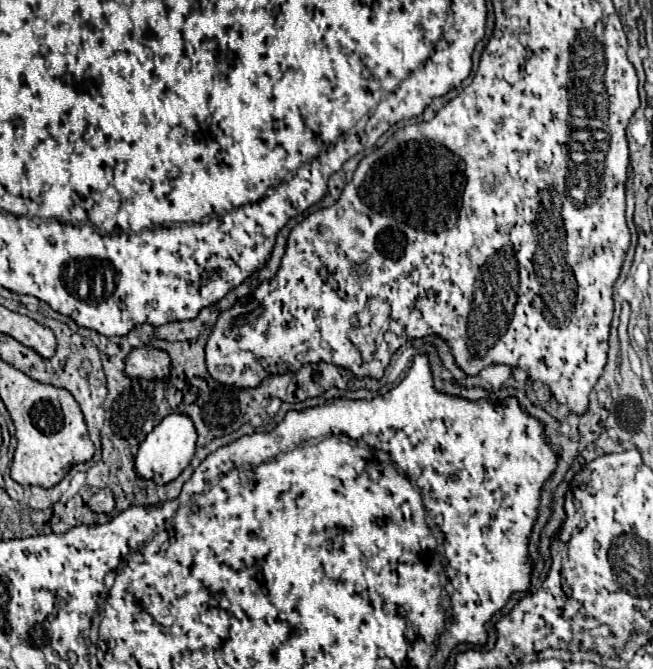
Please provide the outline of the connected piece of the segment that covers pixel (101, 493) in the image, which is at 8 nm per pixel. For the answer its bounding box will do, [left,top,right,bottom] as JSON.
[88,488,116,514]

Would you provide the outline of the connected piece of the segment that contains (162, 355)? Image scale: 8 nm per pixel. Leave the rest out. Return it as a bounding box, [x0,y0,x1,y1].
[126,346,172,382]

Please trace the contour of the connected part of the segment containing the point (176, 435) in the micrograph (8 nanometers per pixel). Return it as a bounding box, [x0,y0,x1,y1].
[136,414,196,484]

